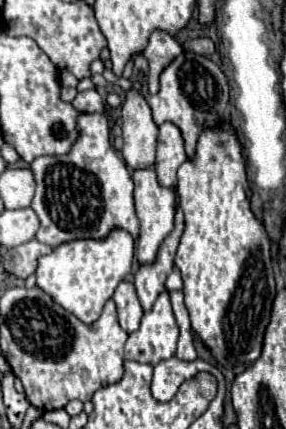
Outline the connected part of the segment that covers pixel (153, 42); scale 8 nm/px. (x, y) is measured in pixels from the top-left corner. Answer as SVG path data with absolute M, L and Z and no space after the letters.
M155 31L149 37L149 43L143 51L147 63L149 63L149 93L157 93L159 91L159 75L161 71L179 55L183 53L181 45L177 43L175 37L171 37L169 33L163 31Z

